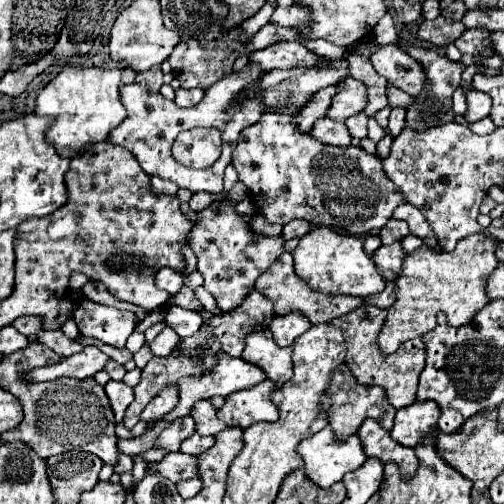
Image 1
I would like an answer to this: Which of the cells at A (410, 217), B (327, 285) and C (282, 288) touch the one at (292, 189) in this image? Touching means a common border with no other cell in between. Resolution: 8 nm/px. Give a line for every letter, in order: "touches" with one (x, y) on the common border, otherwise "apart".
A: touches (396, 207)
B: touches (339, 231)
C: apart

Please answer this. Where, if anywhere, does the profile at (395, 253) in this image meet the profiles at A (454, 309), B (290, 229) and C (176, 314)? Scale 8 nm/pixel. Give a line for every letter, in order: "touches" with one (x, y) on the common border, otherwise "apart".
A: touches (400, 267)
B: apart
C: apart

